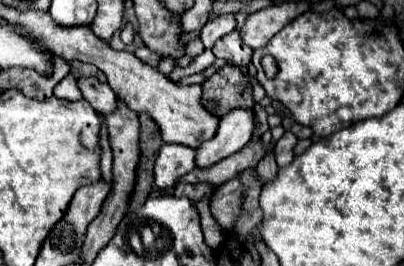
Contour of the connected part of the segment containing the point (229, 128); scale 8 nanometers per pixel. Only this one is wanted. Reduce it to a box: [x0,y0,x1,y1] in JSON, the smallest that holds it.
[195,110,253,168]

